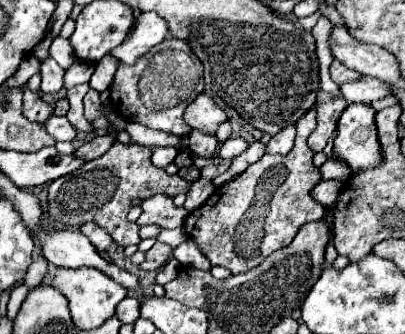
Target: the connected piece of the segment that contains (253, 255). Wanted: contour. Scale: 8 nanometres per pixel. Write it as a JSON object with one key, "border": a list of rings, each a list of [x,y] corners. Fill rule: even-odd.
{"border":[[[312,108],[296,124],[296,144],[284,158],[264,154],[258,162],[232,182],[222,184],[212,196],[184,222],[184,232],[192,238],[212,266],[224,266],[232,274],[240,274],[258,266],[272,252],[288,246],[306,222],[322,220],[326,210],[310,192],[322,180],[320,170],[312,164],[312,150],[306,144],[308,134],[316,128],[316,110]]]}

